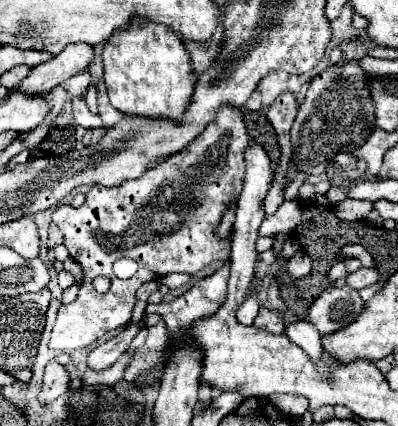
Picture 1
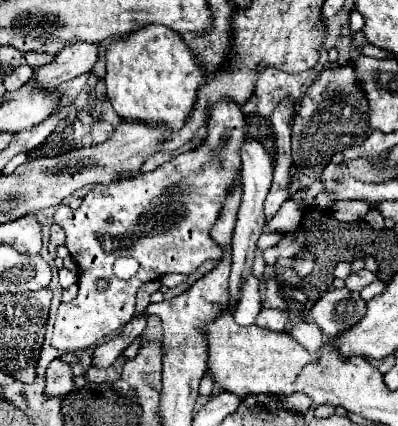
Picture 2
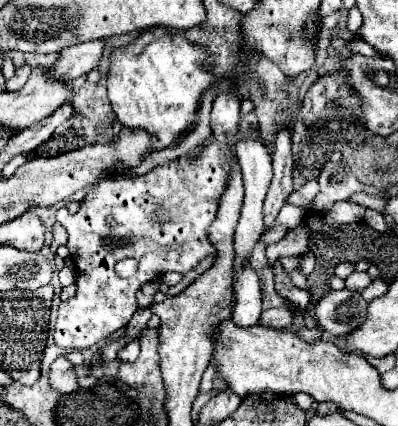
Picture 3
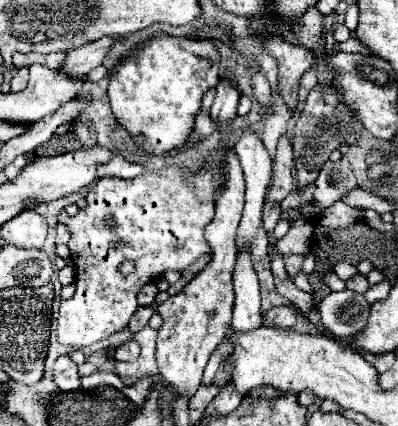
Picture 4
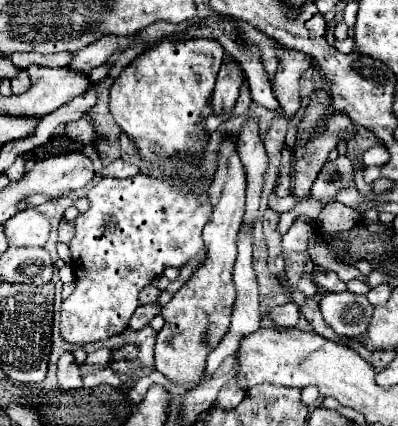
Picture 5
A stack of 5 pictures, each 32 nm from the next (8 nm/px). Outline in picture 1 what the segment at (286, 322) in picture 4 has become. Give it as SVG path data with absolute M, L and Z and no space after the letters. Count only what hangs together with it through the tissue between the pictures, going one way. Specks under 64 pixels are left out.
M260 308L260 312L258 312L258 316L256 316L252 326L260 328L260 330L266 330L270 334L282 334L284 332L284 322L278 316L278 312L266 310L266 308Z

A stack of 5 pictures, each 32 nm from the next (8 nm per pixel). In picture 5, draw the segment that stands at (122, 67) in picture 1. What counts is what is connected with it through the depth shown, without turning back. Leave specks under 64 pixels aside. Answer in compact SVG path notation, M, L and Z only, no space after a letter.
M192 38L192 40L160 40L152 48L138 54L136 62L122 68L120 76L114 78L110 86L110 112L116 124L130 136L130 140L140 150L146 162L164 160L184 152L200 152L208 136L200 128L200 118L212 114L208 98L214 90L218 70L222 66L222 46L212 38Z

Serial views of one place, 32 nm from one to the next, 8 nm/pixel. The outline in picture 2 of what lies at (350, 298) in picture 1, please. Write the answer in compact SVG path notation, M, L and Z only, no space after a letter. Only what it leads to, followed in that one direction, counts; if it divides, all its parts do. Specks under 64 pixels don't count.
M330 288L324 292L324 296L312 306L312 322L326 334L336 336L344 328L350 328L360 320L360 314L364 314L366 302L360 298L358 292L352 292L348 288Z

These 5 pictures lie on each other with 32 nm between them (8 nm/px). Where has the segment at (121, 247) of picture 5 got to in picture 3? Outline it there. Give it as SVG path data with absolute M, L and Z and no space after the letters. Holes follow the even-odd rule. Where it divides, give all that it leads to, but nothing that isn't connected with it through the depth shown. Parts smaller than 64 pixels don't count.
M222 92L214 106L210 116L210 128L212 128L212 140L210 144L196 156L182 156L168 164L162 164L142 176L134 178L114 178L114 180L102 180L92 186L92 190L82 200L78 212L70 212L68 208L60 208L56 212L56 222L60 222L68 232L68 250L74 260L76 272L78 272L78 292L68 302L62 302L58 308L56 328L54 328L54 342L60 348L66 350L84 350L104 338L108 338L112 332L124 328L132 314L138 310L136 306L136 290L146 284L158 280L166 272L180 272L186 274L194 270L204 258L212 256L216 258L216 248L208 240L208 226L214 222L220 196L224 194L232 164L238 162L236 156L236 144L240 142L240 100L234 98L234 94ZM122 258L134 258L138 262L138 270L130 278L118 278L114 272L114 264Z

